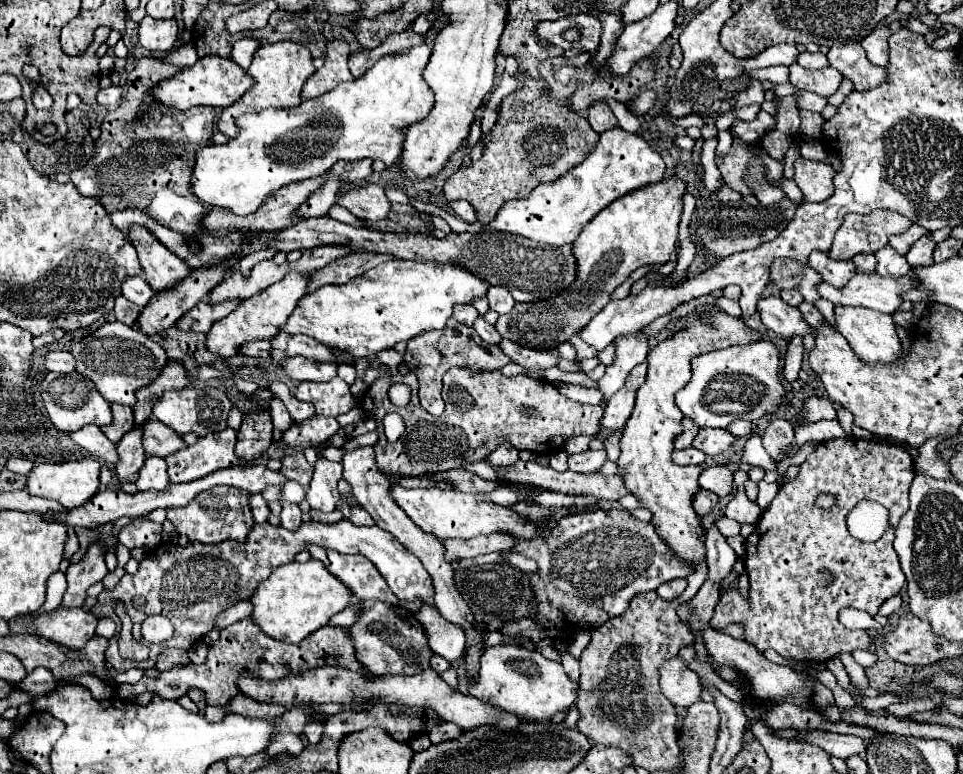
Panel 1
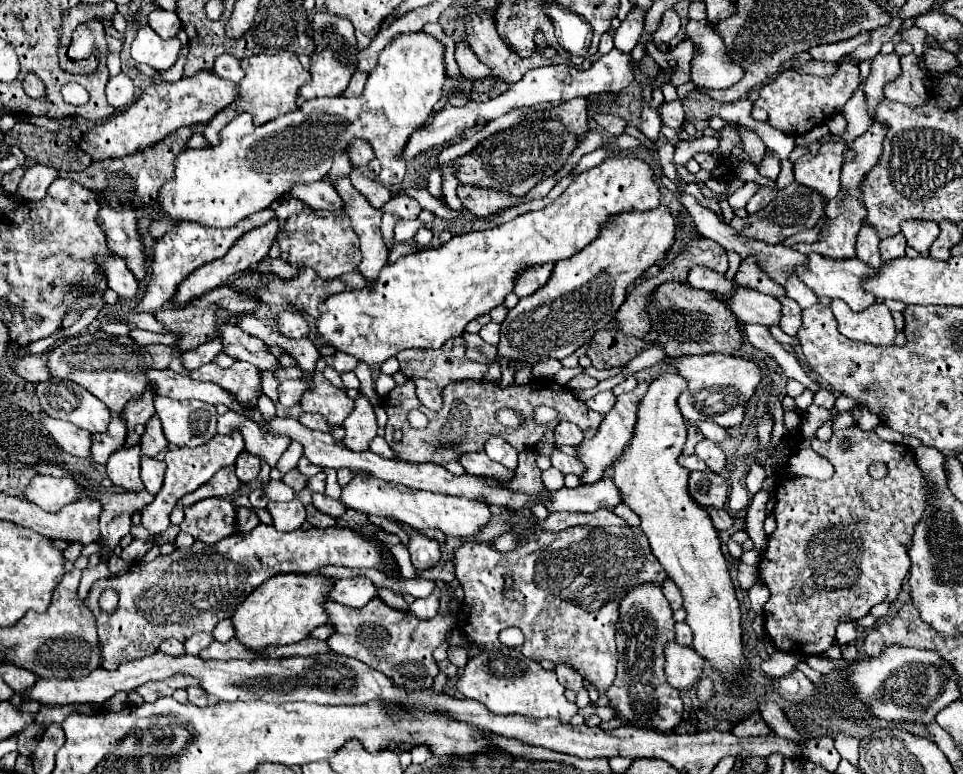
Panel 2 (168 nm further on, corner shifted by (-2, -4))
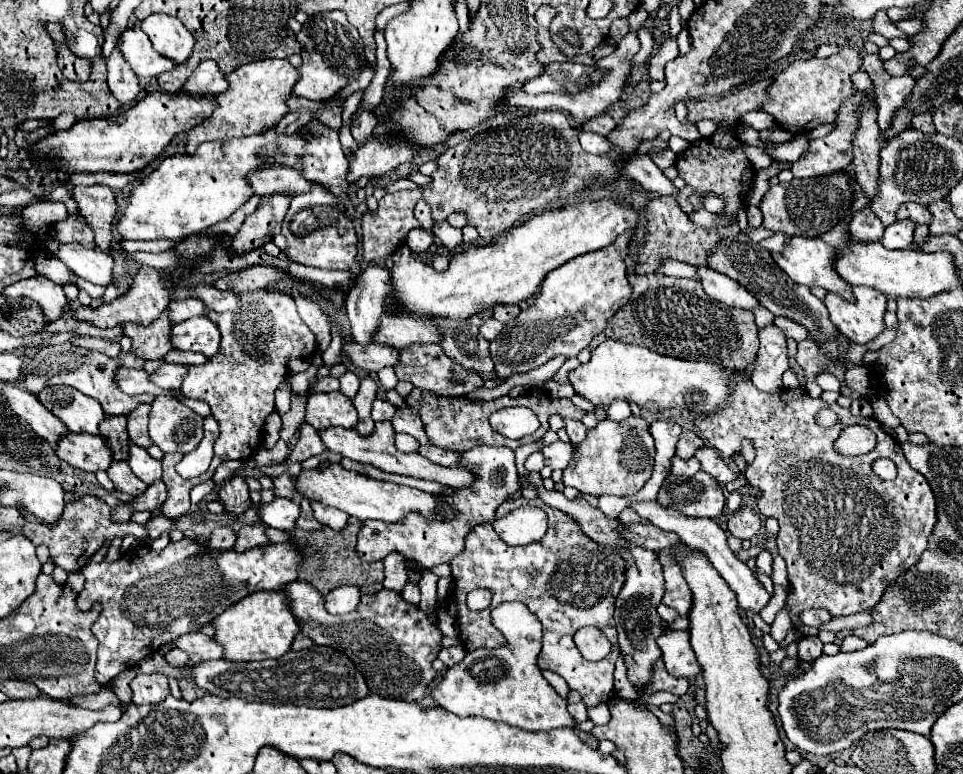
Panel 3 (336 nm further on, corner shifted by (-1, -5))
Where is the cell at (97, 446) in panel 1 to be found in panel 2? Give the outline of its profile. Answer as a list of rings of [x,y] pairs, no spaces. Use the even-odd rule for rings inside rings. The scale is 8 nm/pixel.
[[[47,415],[43,419],[43,425],[62,450],[75,455],[75,457],[89,457],[91,455],[91,433],[89,431],[83,431],[67,421],[51,419]]]

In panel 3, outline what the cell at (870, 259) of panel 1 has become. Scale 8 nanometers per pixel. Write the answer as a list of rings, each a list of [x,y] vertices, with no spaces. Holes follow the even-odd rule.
[[[864,206],[854,212],[850,218],[850,234],[860,242],[876,242],[884,234],[884,224],[880,218],[870,210],[870,206]]]

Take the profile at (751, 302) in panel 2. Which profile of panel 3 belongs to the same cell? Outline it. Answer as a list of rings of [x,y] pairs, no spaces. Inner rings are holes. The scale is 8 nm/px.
[[[696,266],[696,272],[700,276],[700,282],[706,290],[708,296],[712,296],[714,300],[732,306],[732,308],[754,308],[758,302],[756,298],[746,290],[740,288],[738,282],[734,282],[732,278],[708,268],[708,266]]]

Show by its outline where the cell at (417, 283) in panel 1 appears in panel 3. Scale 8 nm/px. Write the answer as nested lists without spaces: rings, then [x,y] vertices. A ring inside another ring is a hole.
[[[610,198],[602,200],[602,202],[578,202],[574,206],[566,206],[560,210],[542,212],[542,214],[526,220],[524,224],[508,230],[506,234],[502,234],[498,240],[494,240],[488,246],[470,244],[466,250],[456,252],[450,258],[450,268],[446,272],[436,272],[432,266],[420,262],[418,258],[414,258],[410,248],[404,244],[404,248],[398,248],[396,254],[392,254],[394,290],[390,292],[390,296],[396,296],[396,300],[400,300],[400,304],[404,304],[404,312],[398,312],[398,314],[386,312],[384,324],[380,324],[380,332],[376,332],[374,342],[388,344],[396,350],[408,348],[408,344],[416,344],[416,342],[436,344],[436,342],[440,342],[440,336],[438,336],[436,328],[432,328],[432,318],[452,316],[454,320],[466,320],[472,314],[478,314],[478,312],[492,308],[496,304],[518,304],[522,300],[528,300],[530,296],[536,294],[536,290],[540,288],[542,280],[546,278],[546,274],[550,270],[566,264],[568,260],[576,258],[580,254],[588,254],[588,252],[606,248],[608,244],[612,244],[616,240],[618,234],[634,228],[636,220],[638,220],[638,212],[624,202],[616,202]]]

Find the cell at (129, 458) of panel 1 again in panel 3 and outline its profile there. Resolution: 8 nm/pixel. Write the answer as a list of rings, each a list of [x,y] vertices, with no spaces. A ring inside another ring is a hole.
[[[112,462],[108,468],[108,476],[114,482],[114,488],[118,492],[126,492],[130,496],[140,496],[146,490],[146,484],[142,480],[136,480],[136,476],[132,476],[126,462]]]

